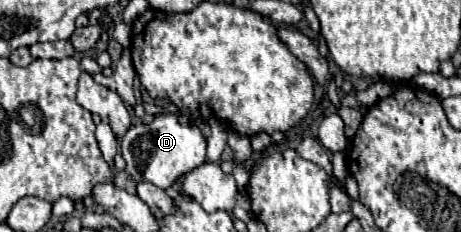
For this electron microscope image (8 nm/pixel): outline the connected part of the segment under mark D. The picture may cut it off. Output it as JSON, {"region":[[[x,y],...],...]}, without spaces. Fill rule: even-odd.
{"region":[[[158,115],[148,125],[132,125],[120,143],[126,161],[126,173],[136,181],[148,181],[160,189],[168,189],[184,173],[196,169],[206,159],[206,139],[198,127],[184,127],[176,115]]]}

